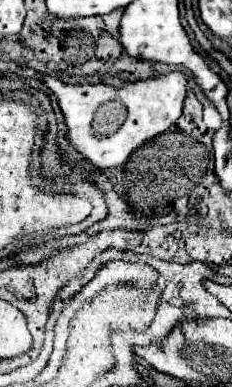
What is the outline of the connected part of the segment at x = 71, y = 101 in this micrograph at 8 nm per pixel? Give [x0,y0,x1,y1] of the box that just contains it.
[43,71,187,171]

